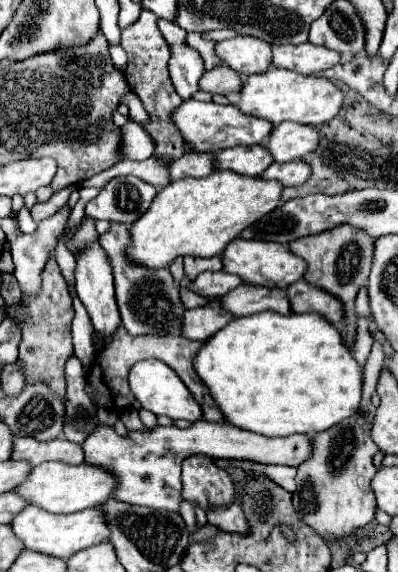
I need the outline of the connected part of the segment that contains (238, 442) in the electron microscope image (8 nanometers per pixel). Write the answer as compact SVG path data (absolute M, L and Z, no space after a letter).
M197 420L191 428L177 428L177 426L157 426L149 432L129 432L127 438L121 438L113 428L109 426L99 426L83 444L83 454L85 454L85 464L91 466L101 466L103 470L111 472L117 480L113 498L135 504L135 506L149 506L149 508L167 508L167 510L179 510L181 504L181 462L191 456L191 454L205 454L205 456L215 456L215 458L235 458L235 460L253 460L261 464L287 464L287 466L299 466L307 456L311 454L311 438L309 436L285 436L285 438L267 438L259 436L253 432L239 432L237 428L231 428L225 422L207 422L207 420Z

